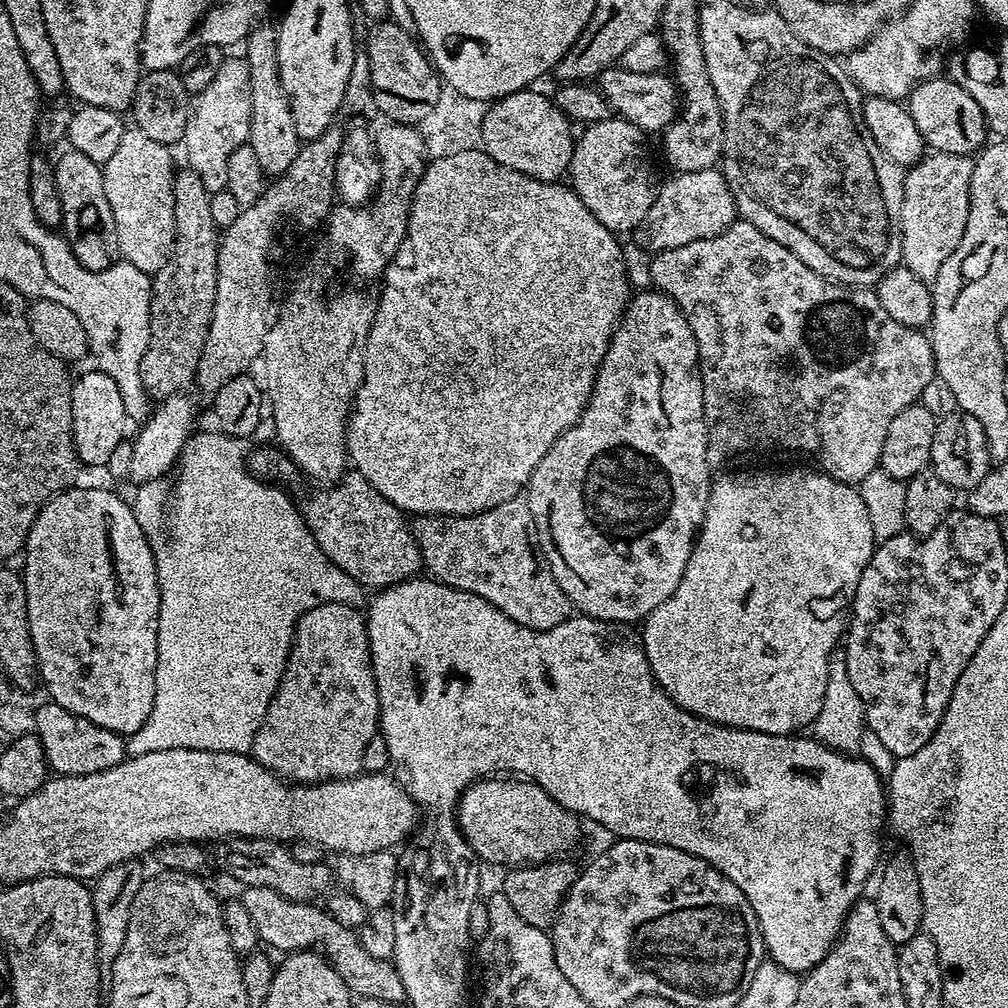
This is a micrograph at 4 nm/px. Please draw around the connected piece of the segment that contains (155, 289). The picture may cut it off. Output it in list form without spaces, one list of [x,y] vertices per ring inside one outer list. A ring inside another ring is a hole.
[[[181,166],[175,169],[172,178],[172,194],[174,196],[174,242],[172,243],[172,253],[166,262],[166,266],[162,266],[162,270],[158,270],[152,276],[152,301],[150,302],[150,342],[146,346],[146,354],[142,354],[142,366],[140,373],[142,374],[142,386],[148,391],[149,397],[153,401],[161,402],[167,396],[175,396],[183,393],[187,384],[191,385],[196,379],[196,371],[198,370],[198,362],[202,358],[202,350],[206,346],[206,334],[210,330],[210,322],[214,314],[214,294],[216,293],[216,279],[218,278],[218,227],[214,222],[214,217],[210,214],[210,202],[213,193],[206,190],[206,186],[202,186],[202,178],[198,178],[198,174],[194,169]]]

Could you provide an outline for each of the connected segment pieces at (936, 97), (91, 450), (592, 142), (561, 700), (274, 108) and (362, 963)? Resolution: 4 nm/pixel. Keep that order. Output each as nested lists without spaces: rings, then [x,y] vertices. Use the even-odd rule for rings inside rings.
[[[951,78],[925,80],[923,84],[912,89],[911,96],[906,100],[906,107],[914,118],[914,126],[918,126],[929,149],[959,156],[972,156],[985,147],[986,125],[982,106],[978,106],[978,102],[974,102],[974,98],[966,94],[959,82]]]
[[[99,370],[91,371],[80,377],[77,375],[72,386],[72,437],[81,465],[104,466],[110,461],[110,454],[126,438],[124,427],[129,427],[130,421],[114,378]]]
[[[609,118],[600,120],[597,124],[587,125],[579,133],[572,149],[572,166],[570,169],[570,187],[576,193],[576,197],[614,234],[620,232],[635,233],[645,223],[647,212],[654,205],[658,189],[658,181],[652,173],[652,164],[648,161],[648,148],[644,145],[645,133],[628,120],[621,118]]]
[[[413,578],[411,580],[403,580],[400,584],[395,584],[389,588],[377,591],[376,596],[371,597],[370,603],[366,608],[366,623],[368,626],[368,645],[370,646],[370,654],[372,655],[372,673],[376,679],[376,689],[378,690],[378,698],[380,699],[380,723],[378,725],[379,731],[382,733],[386,746],[389,748],[389,762],[390,772],[397,784],[403,787],[404,792],[408,797],[415,802],[417,809],[422,807],[420,800],[432,800],[432,808],[448,808],[448,800],[453,800],[459,805],[460,798],[464,794],[465,788],[469,784],[475,784],[481,778],[491,777],[493,774],[519,774],[521,777],[527,778],[531,783],[539,786],[542,790],[546,790],[546,794],[550,794],[550,798],[554,798],[554,802],[558,802],[567,812],[575,812],[577,817],[583,818],[585,821],[593,820],[596,824],[601,824],[608,832],[613,832],[613,837],[621,840],[649,840],[655,844],[665,844],[666,846],[674,846],[678,850],[686,850],[686,854],[702,858],[706,862],[710,862],[722,874],[726,874],[726,878],[730,878],[730,882],[734,882],[734,886],[738,886],[738,890],[742,890],[742,894],[746,894],[746,898],[750,902],[750,906],[754,906],[754,914],[760,923],[760,933],[764,939],[764,947],[767,955],[776,964],[781,964],[786,970],[795,972],[797,974],[806,974],[818,962],[822,962],[822,958],[836,943],[836,938],[840,934],[841,928],[844,927],[844,920],[848,916],[848,911],[852,908],[857,900],[861,899],[864,887],[868,884],[868,879],[873,879],[874,873],[877,871],[878,865],[881,863],[882,855],[880,856],[880,831],[885,831],[886,828],[886,788],[882,783],[882,776],[879,776],[870,765],[864,760],[856,760],[855,755],[841,755],[841,753],[833,752],[832,749],[827,748],[825,744],[821,744],[815,738],[807,740],[804,734],[789,734],[786,736],[775,736],[774,734],[766,734],[765,732],[755,732],[749,728],[729,728],[722,724],[715,724],[712,720],[703,720],[702,717],[696,716],[693,712],[687,712],[685,708],[679,708],[674,701],[669,698],[666,693],[660,689],[660,683],[654,678],[650,662],[644,653],[644,645],[642,643],[642,636],[639,631],[636,632],[631,623],[617,622],[614,620],[595,620],[593,616],[586,616],[583,614],[573,614],[569,616],[566,622],[562,622],[558,626],[554,626],[550,630],[542,630],[535,632],[532,628],[522,626],[518,622],[514,622],[506,614],[502,614],[502,610],[498,610],[490,602],[486,602],[480,596],[475,596],[469,592],[463,592],[457,588],[451,588],[445,584],[441,584],[439,580],[431,578]],[[844,856],[844,880],[831,880],[832,872],[828,868],[832,868],[836,864],[836,860],[842,859]]]
[[[268,22],[261,23],[248,33],[242,52],[242,59],[248,63],[250,70],[250,134],[247,144],[254,150],[264,175],[268,178],[281,176],[286,170],[290,170],[290,162],[294,162],[302,143],[294,126],[294,114],[288,105],[288,95],[280,85],[276,33],[277,29],[273,25],[271,28]]]
[[[247,886],[243,892],[242,899],[246,911],[250,913],[250,919],[254,922],[254,930],[260,935],[261,945],[269,949],[277,948],[280,954],[315,950],[332,965],[338,978],[346,982],[353,997],[394,1002],[397,1006],[405,1003],[402,978],[398,978],[396,965],[391,960],[371,956],[366,946],[362,946],[359,935],[353,929],[339,924],[331,912],[315,903],[303,904],[290,898],[282,898],[282,894],[274,894],[274,890],[266,886]]]

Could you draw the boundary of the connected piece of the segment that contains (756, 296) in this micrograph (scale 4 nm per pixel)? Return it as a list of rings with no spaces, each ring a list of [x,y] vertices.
[[[737,219],[724,232],[704,240],[696,240],[678,249],[657,252],[652,259],[652,280],[657,289],[667,292],[668,297],[676,301],[682,310],[694,338],[698,342],[700,355],[700,377],[702,378],[702,406],[704,421],[708,427],[708,463],[724,464],[735,456],[744,456],[747,452],[801,452],[804,456],[813,456],[817,460],[819,471],[825,472],[843,484],[860,485],[866,474],[880,468],[882,442],[886,442],[886,426],[894,414],[902,414],[906,406],[917,403],[926,390],[928,383],[936,376],[936,356],[932,352],[931,339],[921,329],[907,328],[902,322],[890,318],[882,310],[880,299],[875,291],[866,288],[849,288],[819,276],[810,266],[802,262],[786,246],[766,238],[749,220]]]

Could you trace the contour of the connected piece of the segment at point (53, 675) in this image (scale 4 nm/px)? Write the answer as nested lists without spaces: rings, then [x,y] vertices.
[[[73,486],[59,492],[38,514],[28,531],[28,540],[22,549],[24,568],[22,579],[26,586],[26,610],[30,622],[30,638],[34,642],[36,657],[40,663],[40,679],[43,687],[48,687],[51,703],[70,710],[75,716],[86,718],[98,726],[111,732],[131,734],[144,725],[150,718],[150,710],[154,706],[156,693],[156,651],[158,650],[158,614],[160,613],[160,587],[156,577],[154,554],[150,550],[150,542],[146,534],[142,534],[142,526],[138,526],[138,518],[134,518],[131,503],[123,500],[116,492],[108,488],[80,488]]]

